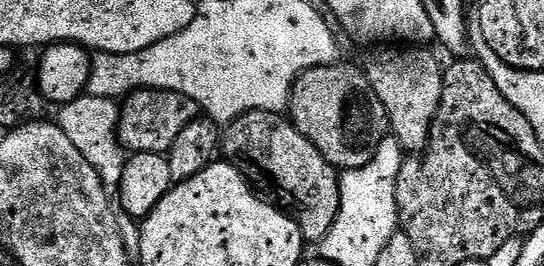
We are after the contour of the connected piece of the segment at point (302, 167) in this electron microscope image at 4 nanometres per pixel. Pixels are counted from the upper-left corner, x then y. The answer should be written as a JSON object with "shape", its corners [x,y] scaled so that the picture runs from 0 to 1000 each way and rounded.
{"shape":[[[454,417],[415,466],[406,508],[406,583],[454,684],[489,726],[550,838],[559,902],[583,921],[612,861],[627,771],[625,647],[561,515],[526,429],[511,417]]]}

